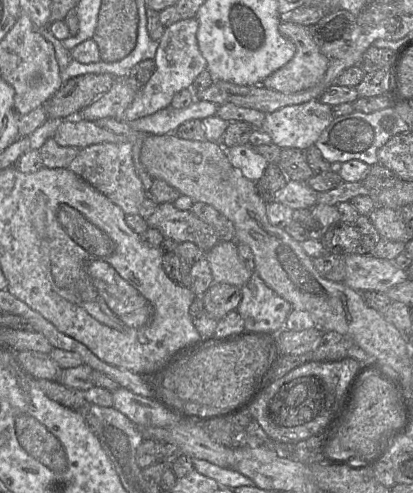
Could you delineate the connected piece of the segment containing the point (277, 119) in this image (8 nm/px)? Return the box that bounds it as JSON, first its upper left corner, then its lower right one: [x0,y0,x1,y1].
[260,99,333,151]

